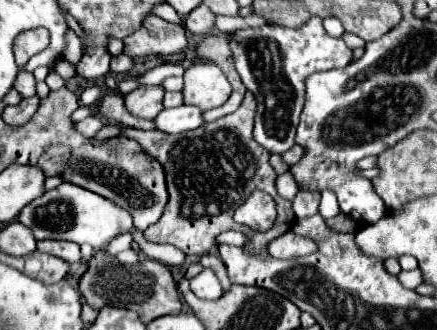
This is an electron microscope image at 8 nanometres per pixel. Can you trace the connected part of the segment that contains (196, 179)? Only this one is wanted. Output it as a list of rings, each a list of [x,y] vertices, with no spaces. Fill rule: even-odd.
[[[247,92],[237,112],[227,114],[215,122],[203,124],[191,132],[165,136],[157,130],[151,132],[135,128],[123,130],[123,134],[135,138],[149,156],[159,160],[167,174],[169,202],[159,222],[155,222],[143,232],[145,240],[153,244],[171,244],[183,250],[187,256],[203,256],[211,254],[217,248],[217,236],[221,232],[241,230],[253,238],[249,246],[253,248],[253,252],[267,254],[267,244],[273,238],[291,230],[293,222],[291,202],[277,194],[275,186],[277,174],[269,164],[271,154],[265,152],[265,148],[261,148],[253,140],[253,116],[255,116],[255,98],[251,92]],[[253,190],[263,190],[271,194],[277,202],[277,220],[273,228],[265,232],[233,222],[235,208],[239,208]]]

